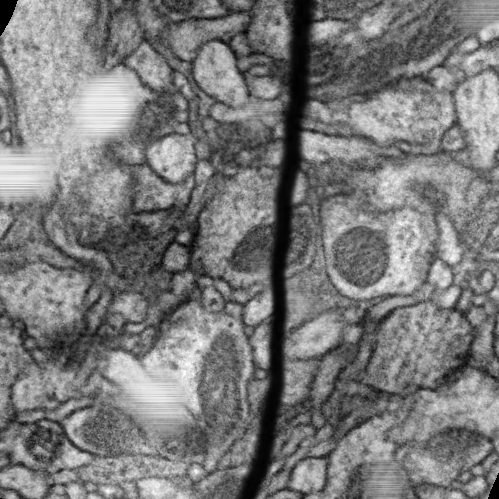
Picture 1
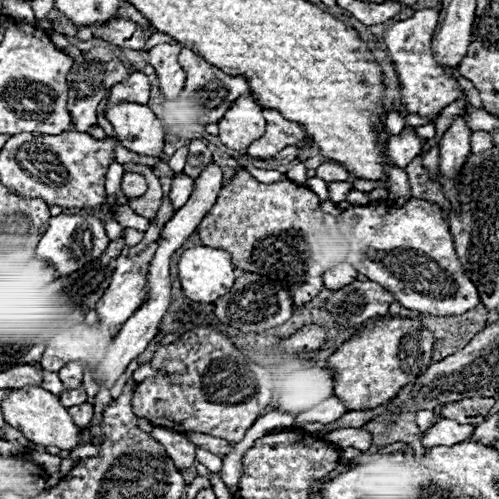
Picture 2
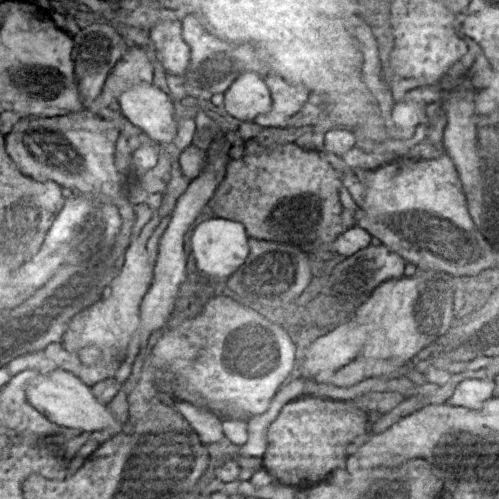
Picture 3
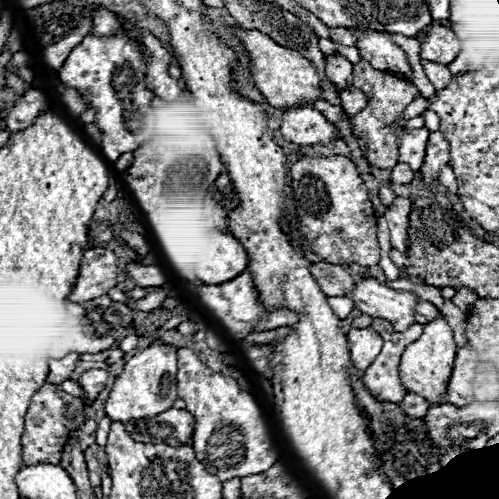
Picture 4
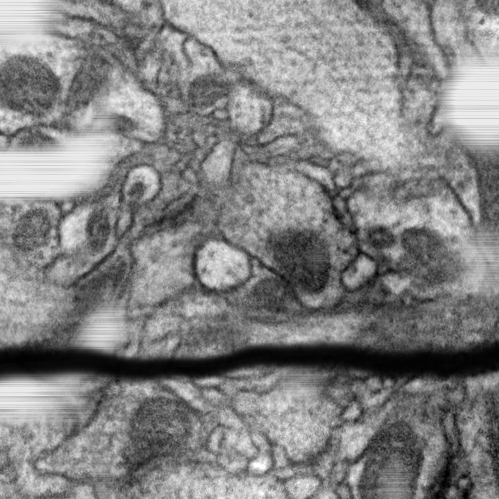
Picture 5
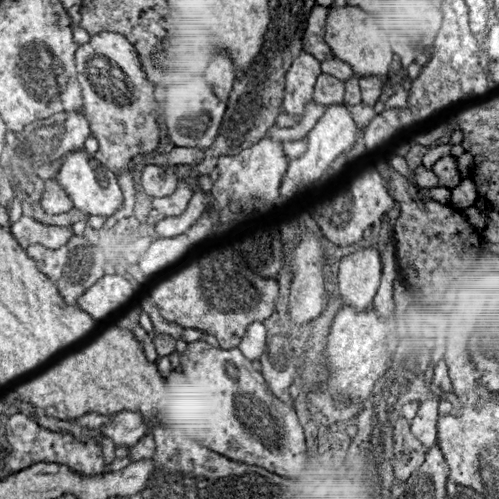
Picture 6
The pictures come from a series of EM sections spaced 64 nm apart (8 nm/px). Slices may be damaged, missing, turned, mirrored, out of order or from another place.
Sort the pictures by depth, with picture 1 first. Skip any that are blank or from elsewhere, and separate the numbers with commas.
1, 3, 2, 6, 5, 4

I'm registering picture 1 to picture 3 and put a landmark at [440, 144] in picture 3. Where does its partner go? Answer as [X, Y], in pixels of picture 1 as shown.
[133, 351]

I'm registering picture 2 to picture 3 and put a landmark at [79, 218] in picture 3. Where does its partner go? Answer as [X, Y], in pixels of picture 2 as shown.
[67, 238]

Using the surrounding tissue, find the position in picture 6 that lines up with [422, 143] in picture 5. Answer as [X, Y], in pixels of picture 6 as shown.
[157, 427]

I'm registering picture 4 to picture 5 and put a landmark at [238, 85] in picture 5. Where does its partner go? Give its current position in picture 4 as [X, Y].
[77, 292]

